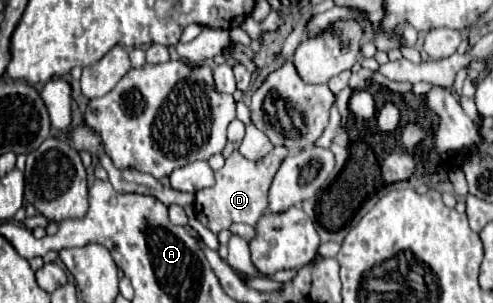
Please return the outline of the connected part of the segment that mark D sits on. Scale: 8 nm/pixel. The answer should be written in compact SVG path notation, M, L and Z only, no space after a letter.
M279 146L273 148L263 160L251 162L239 152L233 152L221 170L215 172L215 186L203 188L195 194L195 216L197 220L207 226L213 234L219 234L221 230L229 228L235 222L245 222L255 226L261 214L267 210L267 190L271 186L271 180L281 166L283 158L287 156L287 148Z

